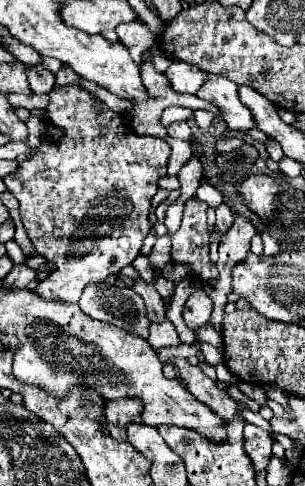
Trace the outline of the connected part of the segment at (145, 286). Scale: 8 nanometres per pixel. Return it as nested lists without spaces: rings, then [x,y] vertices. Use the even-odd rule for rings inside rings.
[[[136,279],[132,289],[136,293],[140,293],[140,297],[144,299],[144,305],[146,305],[146,311],[148,311],[148,319],[150,321],[156,323],[156,321],[164,321],[166,319],[166,311],[164,311],[162,297],[158,295],[158,291],[154,289],[152,283],[146,283],[144,279]]]

